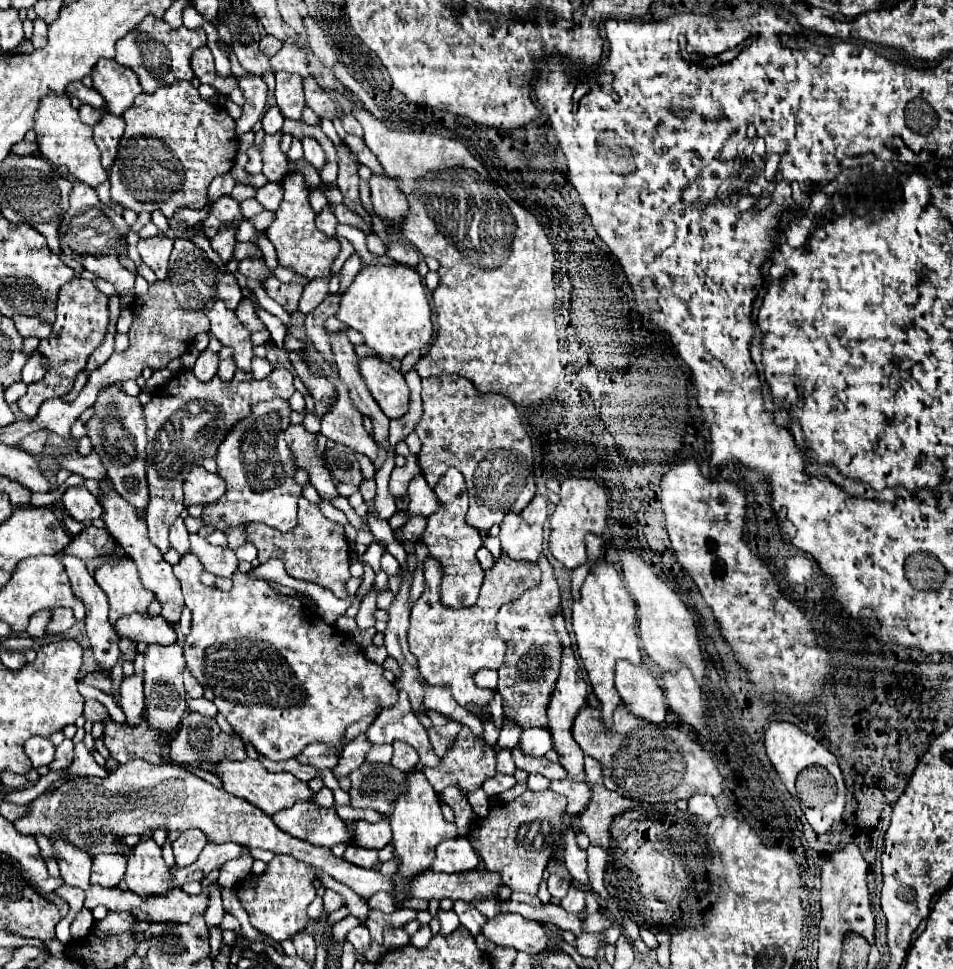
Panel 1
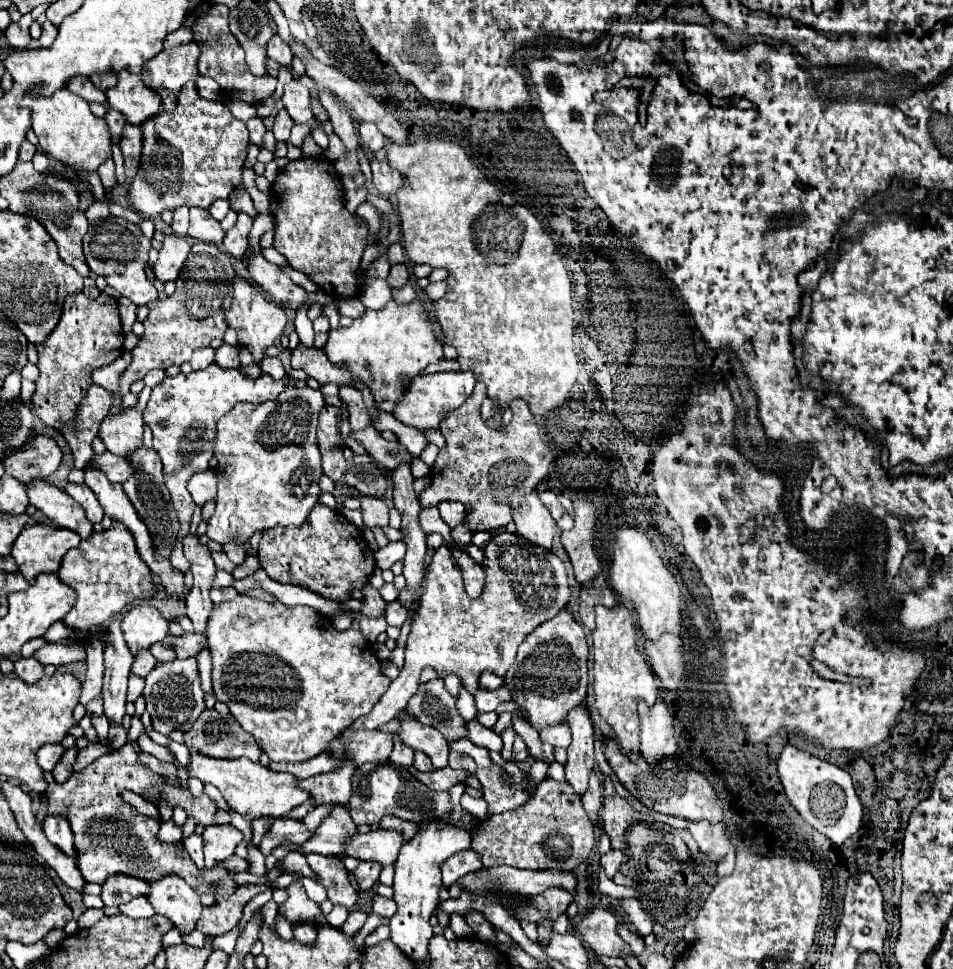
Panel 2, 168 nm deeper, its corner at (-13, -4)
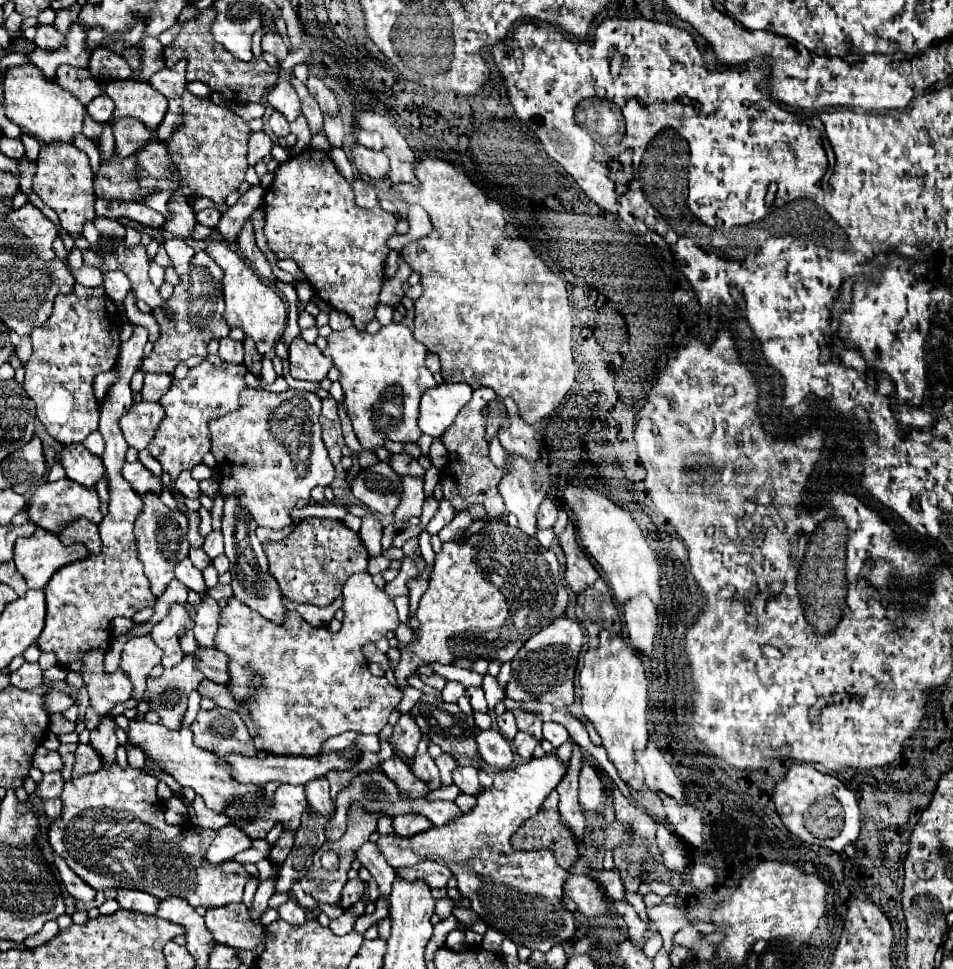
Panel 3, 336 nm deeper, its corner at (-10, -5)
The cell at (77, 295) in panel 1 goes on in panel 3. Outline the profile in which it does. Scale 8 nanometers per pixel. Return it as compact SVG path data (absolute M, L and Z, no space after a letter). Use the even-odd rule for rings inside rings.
M75 293L57 295L53 303L51 317L41 325L35 327L31 333L33 353L25 363L25 381L23 389L37 405L37 417L47 429L47 433L57 439L61 445L81 443L91 431L99 425L99 405L93 395L93 379L97 373L111 371L115 367L119 355L119 331L121 331L121 317L115 303L103 297L77 297Z

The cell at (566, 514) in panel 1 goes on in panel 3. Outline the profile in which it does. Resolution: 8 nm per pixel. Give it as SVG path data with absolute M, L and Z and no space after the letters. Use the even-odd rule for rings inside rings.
M569 523L565 531L559 535L559 545L565 553L565 581L571 587L571 591L579 595L599 579L599 573L591 565L587 555L581 551L573 523Z

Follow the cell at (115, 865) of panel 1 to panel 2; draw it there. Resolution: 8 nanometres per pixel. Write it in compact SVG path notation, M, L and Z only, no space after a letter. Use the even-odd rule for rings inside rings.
M112 874L112 878L106 878L106 882L102 884L100 896L104 900L104 906L120 906L144 894L148 894L148 884L140 882L140 878L132 878L128 874Z

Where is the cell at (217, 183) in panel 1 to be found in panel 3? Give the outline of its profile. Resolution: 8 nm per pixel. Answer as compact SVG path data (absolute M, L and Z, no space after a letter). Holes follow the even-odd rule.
M211 207L211 209L203 209L203 211L195 211L195 219L197 219L197 223L207 225L207 227L211 227L211 229L217 225L219 217L221 217L221 213L219 213L215 207Z

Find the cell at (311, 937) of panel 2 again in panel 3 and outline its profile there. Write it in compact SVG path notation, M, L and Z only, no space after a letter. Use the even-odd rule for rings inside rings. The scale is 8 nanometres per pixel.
M289 899L281 907L277 907L277 913L283 921L287 921L291 925L303 925L305 923L305 909L293 899Z

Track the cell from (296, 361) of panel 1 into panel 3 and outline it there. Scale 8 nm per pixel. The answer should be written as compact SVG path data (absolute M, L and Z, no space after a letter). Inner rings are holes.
M295 337L289 345L289 371L293 379L301 381L321 381L327 377L327 371L333 367L333 361L325 357L317 345L309 345L301 337Z

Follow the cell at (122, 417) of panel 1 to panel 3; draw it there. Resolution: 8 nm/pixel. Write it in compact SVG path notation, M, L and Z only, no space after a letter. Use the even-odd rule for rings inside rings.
M145 495L143 499L143 511L135 521L135 537L137 537L137 549L139 549L139 559L145 567L145 575L149 579L151 591L155 597L159 597L169 581L175 577L175 565L183 561L189 553L189 541L187 541L187 529L189 521L183 513L171 511L157 495Z

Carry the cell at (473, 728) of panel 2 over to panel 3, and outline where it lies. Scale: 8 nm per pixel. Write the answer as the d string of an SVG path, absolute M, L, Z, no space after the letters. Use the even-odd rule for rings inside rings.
M495 729L481 731L477 735L477 745L479 745L479 755L491 767L509 769L513 765L513 761L515 761L511 743Z

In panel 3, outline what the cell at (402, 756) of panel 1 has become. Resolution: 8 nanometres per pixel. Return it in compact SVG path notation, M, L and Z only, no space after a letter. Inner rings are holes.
M427 739L419 741L417 753L415 753L415 763L413 763L413 775L429 785L429 789L439 789L441 787L441 777L435 761L427 753Z

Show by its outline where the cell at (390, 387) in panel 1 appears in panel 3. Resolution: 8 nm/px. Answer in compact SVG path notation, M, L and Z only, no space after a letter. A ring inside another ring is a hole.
M441 383L427 389L421 397L421 431L431 437L441 437L459 411L469 403L471 393L473 389L467 383Z

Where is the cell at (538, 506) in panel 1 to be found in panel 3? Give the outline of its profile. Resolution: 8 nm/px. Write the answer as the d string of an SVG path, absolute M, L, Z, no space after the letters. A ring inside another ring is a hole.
M547 497L537 511L537 527L549 529L555 525L555 521L557 521L557 505Z

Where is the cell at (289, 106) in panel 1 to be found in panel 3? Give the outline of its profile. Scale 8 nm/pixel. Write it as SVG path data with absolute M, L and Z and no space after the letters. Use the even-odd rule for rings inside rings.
M277 81L277 85L267 91L267 103L279 113L283 113L287 121L295 121L301 113L299 97L289 81Z

